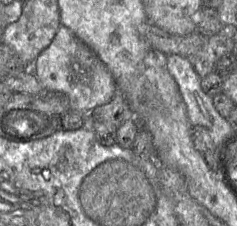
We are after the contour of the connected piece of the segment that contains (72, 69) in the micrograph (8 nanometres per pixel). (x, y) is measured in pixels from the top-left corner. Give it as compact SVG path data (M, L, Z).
M62 25L50 45L35 59L31 70L44 91L66 94L70 101L70 111L76 111L82 115L92 117L96 107L107 103L118 93L115 80L107 67L69 28Z

